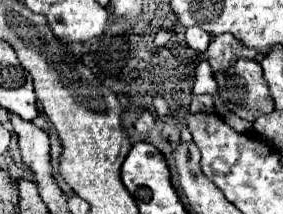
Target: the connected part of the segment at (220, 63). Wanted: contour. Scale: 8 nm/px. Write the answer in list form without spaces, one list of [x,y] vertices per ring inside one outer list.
[[[221,34],[221,36],[215,36],[215,40],[211,40],[207,52],[199,54],[197,60],[203,60],[207,58],[213,72],[215,70],[227,70],[233,60],[237,58],[257,58],[257,52],[253,52],[253,48],[245,48],[241,44],[241,40],[237,40],[235,36],[229,36],[229,34]]]

